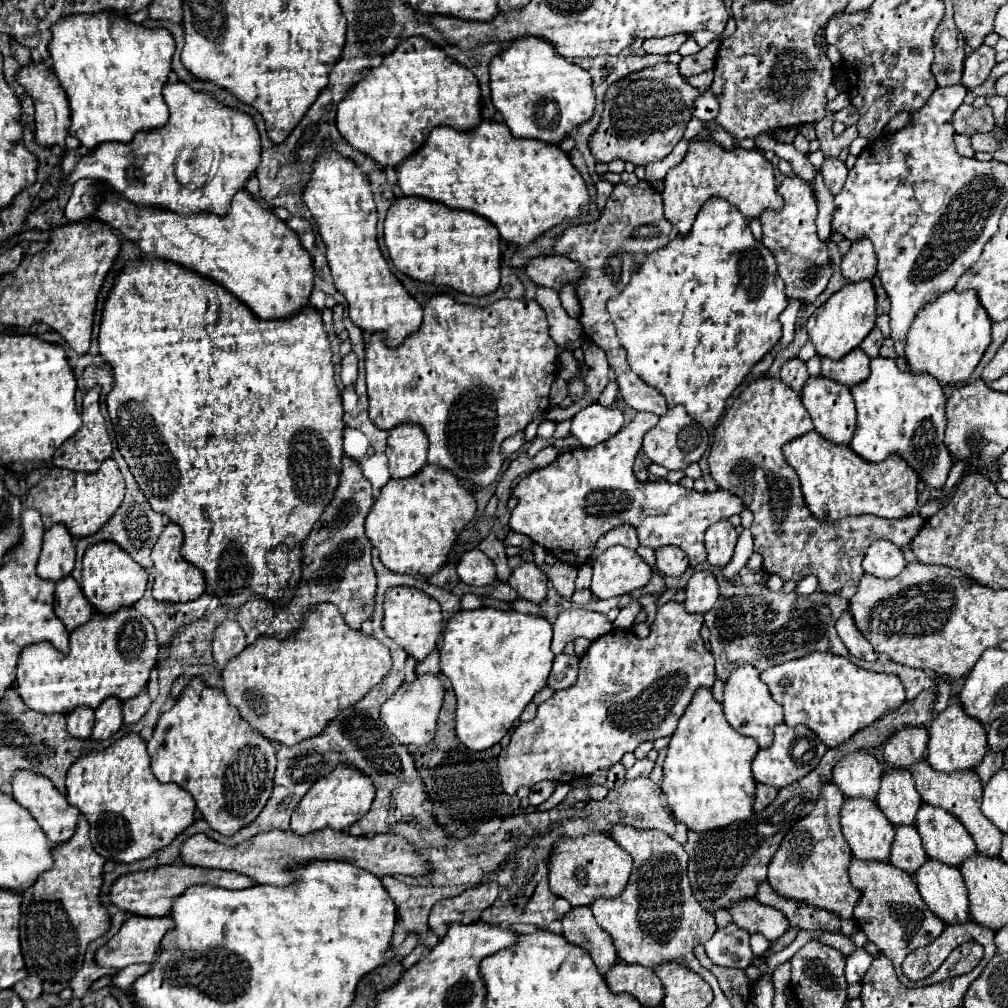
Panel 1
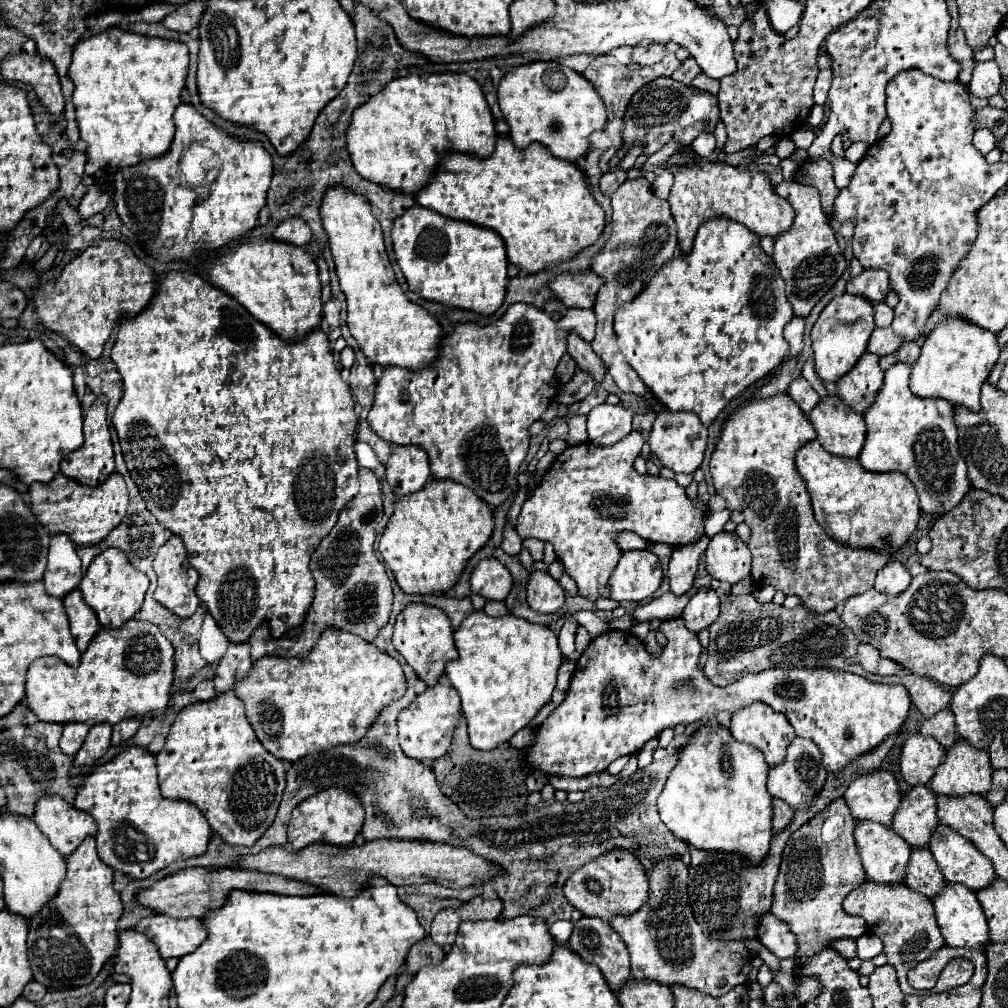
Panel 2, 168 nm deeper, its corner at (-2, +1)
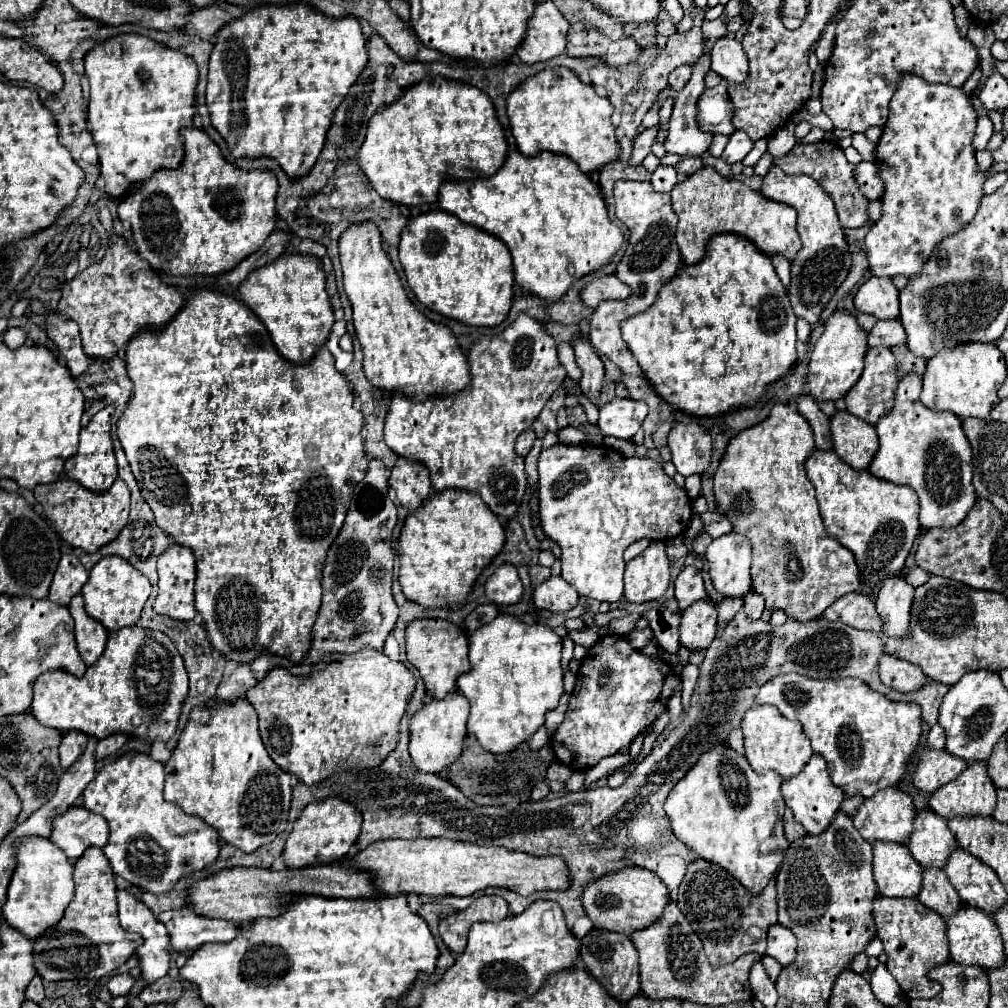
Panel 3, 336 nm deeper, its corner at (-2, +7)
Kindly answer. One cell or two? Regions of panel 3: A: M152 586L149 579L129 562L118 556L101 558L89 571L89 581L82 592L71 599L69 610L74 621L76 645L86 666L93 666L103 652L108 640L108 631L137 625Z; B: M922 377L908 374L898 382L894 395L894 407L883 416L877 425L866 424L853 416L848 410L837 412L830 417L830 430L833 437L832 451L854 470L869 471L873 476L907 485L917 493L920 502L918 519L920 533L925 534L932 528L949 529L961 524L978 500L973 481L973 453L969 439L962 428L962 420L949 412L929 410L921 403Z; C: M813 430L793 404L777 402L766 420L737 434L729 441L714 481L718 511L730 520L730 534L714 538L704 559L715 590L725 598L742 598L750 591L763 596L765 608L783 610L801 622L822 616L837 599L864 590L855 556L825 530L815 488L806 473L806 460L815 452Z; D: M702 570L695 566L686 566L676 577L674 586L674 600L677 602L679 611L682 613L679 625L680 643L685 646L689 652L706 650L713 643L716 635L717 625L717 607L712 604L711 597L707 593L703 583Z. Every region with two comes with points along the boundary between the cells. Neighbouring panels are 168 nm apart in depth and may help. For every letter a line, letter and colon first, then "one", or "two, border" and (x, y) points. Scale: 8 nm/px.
A: two, border (80, 593), (83, 599), (84, 610), (107, 631)
B: two, border (875, 426), (877, 451), (869, 462), (868, 470)
C: two, border (732, 531), (741, 533), (749, 542), (751, 549), (749, 575), (752, 590)
D: two, border (711, 601), (708, 599), (694, 601), (683, 613)

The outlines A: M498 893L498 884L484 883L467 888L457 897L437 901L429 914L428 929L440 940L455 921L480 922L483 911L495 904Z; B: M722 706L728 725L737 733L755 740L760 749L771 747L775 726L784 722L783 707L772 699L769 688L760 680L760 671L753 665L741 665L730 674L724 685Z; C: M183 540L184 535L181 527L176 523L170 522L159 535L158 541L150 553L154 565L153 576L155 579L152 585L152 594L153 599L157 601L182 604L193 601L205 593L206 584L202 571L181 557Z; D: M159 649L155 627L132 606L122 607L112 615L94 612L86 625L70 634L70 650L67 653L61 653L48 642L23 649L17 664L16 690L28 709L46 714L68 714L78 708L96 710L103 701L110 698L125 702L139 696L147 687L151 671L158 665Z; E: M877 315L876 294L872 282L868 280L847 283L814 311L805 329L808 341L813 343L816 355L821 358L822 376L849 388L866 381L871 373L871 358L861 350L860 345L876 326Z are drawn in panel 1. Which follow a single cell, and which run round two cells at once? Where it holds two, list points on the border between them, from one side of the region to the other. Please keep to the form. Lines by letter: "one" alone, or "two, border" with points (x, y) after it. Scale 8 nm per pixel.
A: one
B: one
C: one
D: one
E: two, border (859, 348), (853, 348), (838, 360), (828, 359), (825, 356), (819, 357)

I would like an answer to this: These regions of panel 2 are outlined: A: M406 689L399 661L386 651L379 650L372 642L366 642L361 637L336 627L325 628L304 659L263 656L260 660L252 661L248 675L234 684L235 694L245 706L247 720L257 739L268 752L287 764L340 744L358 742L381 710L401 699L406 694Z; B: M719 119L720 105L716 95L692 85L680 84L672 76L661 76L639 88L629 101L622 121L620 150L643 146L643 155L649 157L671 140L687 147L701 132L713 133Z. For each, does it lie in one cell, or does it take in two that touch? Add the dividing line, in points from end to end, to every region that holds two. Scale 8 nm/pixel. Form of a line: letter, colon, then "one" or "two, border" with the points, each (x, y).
A: one
B: one

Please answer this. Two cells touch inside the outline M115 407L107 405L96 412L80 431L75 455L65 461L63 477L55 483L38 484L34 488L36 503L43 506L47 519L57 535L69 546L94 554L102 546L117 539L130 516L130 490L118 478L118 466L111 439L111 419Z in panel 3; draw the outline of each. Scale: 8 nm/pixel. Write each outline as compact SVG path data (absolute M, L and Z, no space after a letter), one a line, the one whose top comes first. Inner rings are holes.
M107 405L105 408L96 412L87 426L82 427L80 431L80 441L78 450L75 455L70 456L65 461L63 476L79 482L87 490L93 492L104 493L109 489L117 480L118 466L116 462L115 453L113 451L113 444L111 439L111 419L115 412L115 407Z
M66 476L55 483L38 484L33 493L36 503L43 506L43 517L54 527L57 535L69 546L81 548L83 553L94 554L117 539L130 516L130 490L118 477L109 491L104 493L87 490Z

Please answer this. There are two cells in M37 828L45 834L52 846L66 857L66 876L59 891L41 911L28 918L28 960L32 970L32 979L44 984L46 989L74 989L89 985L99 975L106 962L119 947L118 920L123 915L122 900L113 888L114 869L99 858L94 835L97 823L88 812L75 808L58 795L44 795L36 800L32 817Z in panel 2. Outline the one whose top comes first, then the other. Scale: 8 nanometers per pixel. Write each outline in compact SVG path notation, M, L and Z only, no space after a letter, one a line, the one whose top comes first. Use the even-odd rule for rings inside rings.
M44 795L36 800L32 820L63 857L69 857L87 836L94 836L97 833L97 823L88 812L75 808L58 795Z
M87 836L76 850L66 857L66 876L59 891L41 911L28 918L28 960L32 970L32 979L44 984L46 989L74 989L89 985L99 975L106 962L119 947L118 920L123 915L122 900L113 888L114 869L99 858L94 836Z

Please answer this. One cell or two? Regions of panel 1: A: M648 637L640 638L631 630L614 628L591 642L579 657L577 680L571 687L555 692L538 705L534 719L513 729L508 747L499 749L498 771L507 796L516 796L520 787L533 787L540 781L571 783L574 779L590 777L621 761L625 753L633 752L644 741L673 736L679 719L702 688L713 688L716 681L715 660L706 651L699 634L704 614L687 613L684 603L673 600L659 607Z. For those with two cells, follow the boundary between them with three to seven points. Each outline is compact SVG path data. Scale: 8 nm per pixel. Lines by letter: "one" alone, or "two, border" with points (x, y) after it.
A: one

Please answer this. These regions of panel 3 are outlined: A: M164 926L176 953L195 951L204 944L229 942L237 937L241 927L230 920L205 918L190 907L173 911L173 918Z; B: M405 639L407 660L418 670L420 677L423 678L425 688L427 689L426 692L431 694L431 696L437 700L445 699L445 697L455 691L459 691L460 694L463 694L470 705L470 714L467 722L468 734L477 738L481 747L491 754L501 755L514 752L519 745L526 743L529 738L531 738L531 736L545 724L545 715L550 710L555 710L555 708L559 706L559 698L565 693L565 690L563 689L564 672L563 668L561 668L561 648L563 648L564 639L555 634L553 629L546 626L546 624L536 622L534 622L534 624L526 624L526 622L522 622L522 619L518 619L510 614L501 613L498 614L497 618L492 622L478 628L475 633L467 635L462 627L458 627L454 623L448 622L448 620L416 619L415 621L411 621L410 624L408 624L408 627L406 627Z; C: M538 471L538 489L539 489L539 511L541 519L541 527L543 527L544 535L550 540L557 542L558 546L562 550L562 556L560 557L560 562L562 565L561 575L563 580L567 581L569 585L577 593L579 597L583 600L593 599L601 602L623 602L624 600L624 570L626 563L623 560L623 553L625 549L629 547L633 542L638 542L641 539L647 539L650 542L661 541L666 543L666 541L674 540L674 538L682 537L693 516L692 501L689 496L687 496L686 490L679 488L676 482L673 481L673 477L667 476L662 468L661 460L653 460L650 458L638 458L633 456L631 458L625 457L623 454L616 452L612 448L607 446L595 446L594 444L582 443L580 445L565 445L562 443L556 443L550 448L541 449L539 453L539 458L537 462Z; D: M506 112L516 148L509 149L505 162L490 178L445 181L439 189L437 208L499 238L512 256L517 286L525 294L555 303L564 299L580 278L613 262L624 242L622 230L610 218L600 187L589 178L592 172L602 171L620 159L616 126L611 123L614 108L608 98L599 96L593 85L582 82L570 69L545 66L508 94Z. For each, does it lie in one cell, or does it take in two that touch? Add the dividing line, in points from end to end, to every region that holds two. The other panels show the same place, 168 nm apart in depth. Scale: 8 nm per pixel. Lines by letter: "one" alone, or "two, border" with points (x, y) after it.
A: one
B: two, border (468, 635), (467, 656), (471, 668), (456, 680), (458, 690)
C: one
D: two, border (516, 148), (530, 157), (545, 150), (561, 153), (588, 175)

